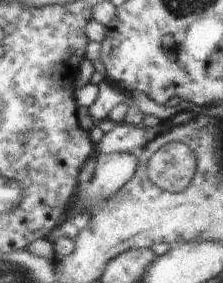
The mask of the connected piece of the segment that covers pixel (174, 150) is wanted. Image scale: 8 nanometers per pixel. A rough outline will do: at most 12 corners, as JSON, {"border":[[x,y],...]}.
{"border":[[169,142],[146,176],[166,192],[185,191],[197,168],[187,144]]}

